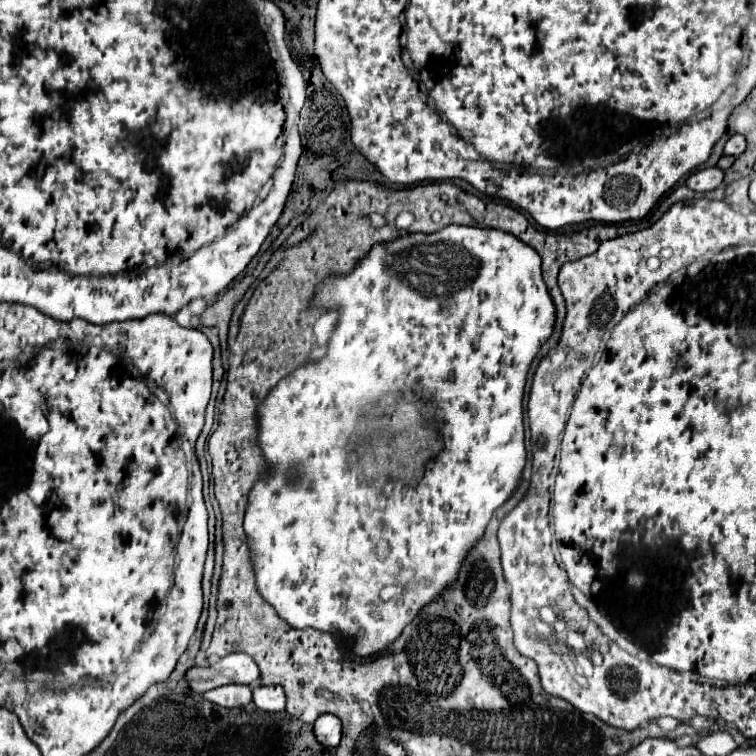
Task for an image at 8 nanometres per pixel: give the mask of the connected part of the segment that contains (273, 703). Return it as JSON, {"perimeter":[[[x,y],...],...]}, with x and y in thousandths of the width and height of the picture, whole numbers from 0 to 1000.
{"perimeter":[[[336,907],[336,931],[349,942],[370,942],[378,934],[376,913],[370,907]]]}

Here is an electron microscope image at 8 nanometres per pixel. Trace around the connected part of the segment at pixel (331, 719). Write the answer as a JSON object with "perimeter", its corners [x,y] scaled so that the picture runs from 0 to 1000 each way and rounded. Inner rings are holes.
{"perimeter":[[[426,944],[415,958],[415,971],[421,981],[426,981],[429,987],[447,987],[450,968],[452,968],[452,958],[450,950],[444,950],[442,944]]]}

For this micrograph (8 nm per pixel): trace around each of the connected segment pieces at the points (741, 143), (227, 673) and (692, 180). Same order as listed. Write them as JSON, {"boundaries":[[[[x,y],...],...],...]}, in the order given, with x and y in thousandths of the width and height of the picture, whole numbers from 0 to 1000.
{"boundaries":[[[[971,177],[971,180],[963,183],[963,188],[958,193],[958,204],[979,206],[984,201],[984,196],[987,196],[987,183],[981,177]]],[[[302,865],[288,876],[254,881],[246,889],[246,905],[257,915],[272,915],[299,905],[333,905],[341,902],[341,897],[341,881],[328,865]]],[[[944,220],[944,222],[931,222],[931,225],[923,225],[918,228],[910,238],[907,238],[907,246],[921,251],[921,254],[937,254],[937,251],[944,251],[947,246],[955,243],[955,235],[958,235],[958,228]]]]}

